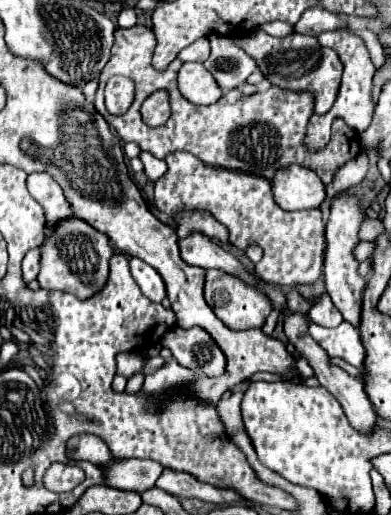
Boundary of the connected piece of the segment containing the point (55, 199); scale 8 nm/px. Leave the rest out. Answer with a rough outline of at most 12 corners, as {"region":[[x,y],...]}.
{"region":[[46,172],[30,174],[28,190],[46,212],[46,238],[74,218],[62,188]]}

